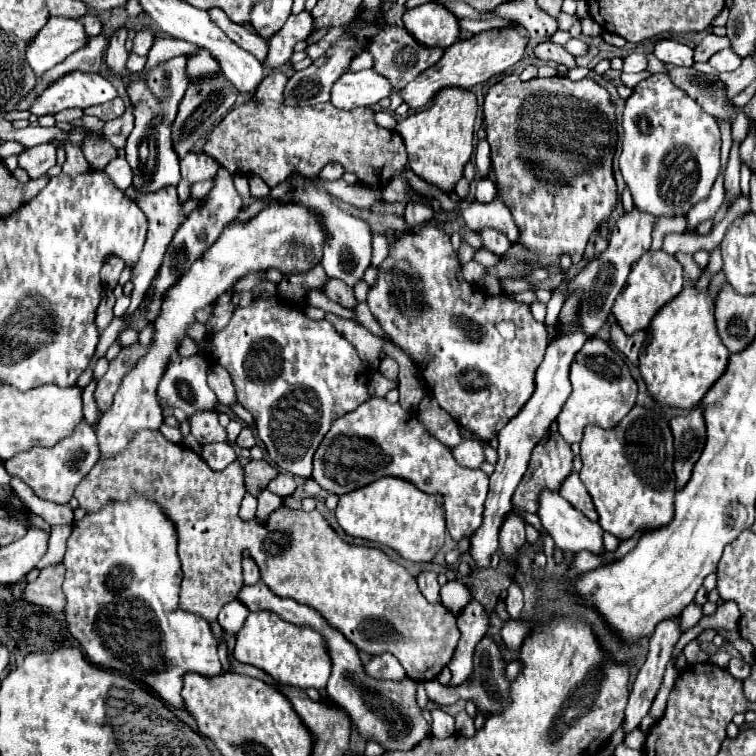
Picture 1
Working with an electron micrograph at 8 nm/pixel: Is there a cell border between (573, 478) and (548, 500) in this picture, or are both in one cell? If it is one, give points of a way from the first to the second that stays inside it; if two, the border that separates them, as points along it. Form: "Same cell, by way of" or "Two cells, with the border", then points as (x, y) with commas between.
Two cells, with the border (559, 491), (559, 494), (565, 500), (568, 500), (577, 510), (581, 510), (588, 519), (598, 521)

